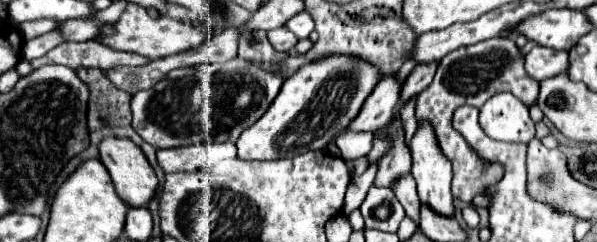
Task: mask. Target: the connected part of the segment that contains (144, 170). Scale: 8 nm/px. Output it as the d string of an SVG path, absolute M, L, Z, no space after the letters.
M106 137L98 145L98 153L100 153L100 161L104 163L104 167L108 169L110 177L112 177L112 183L114 183L114 187L118 191L118 197L128 207L148 205L148 201L156 193L158 179L154 175L154 169L148 163L148 159L144 157L142 149L138 145L134 145L130 139L124 139L124 137Z

